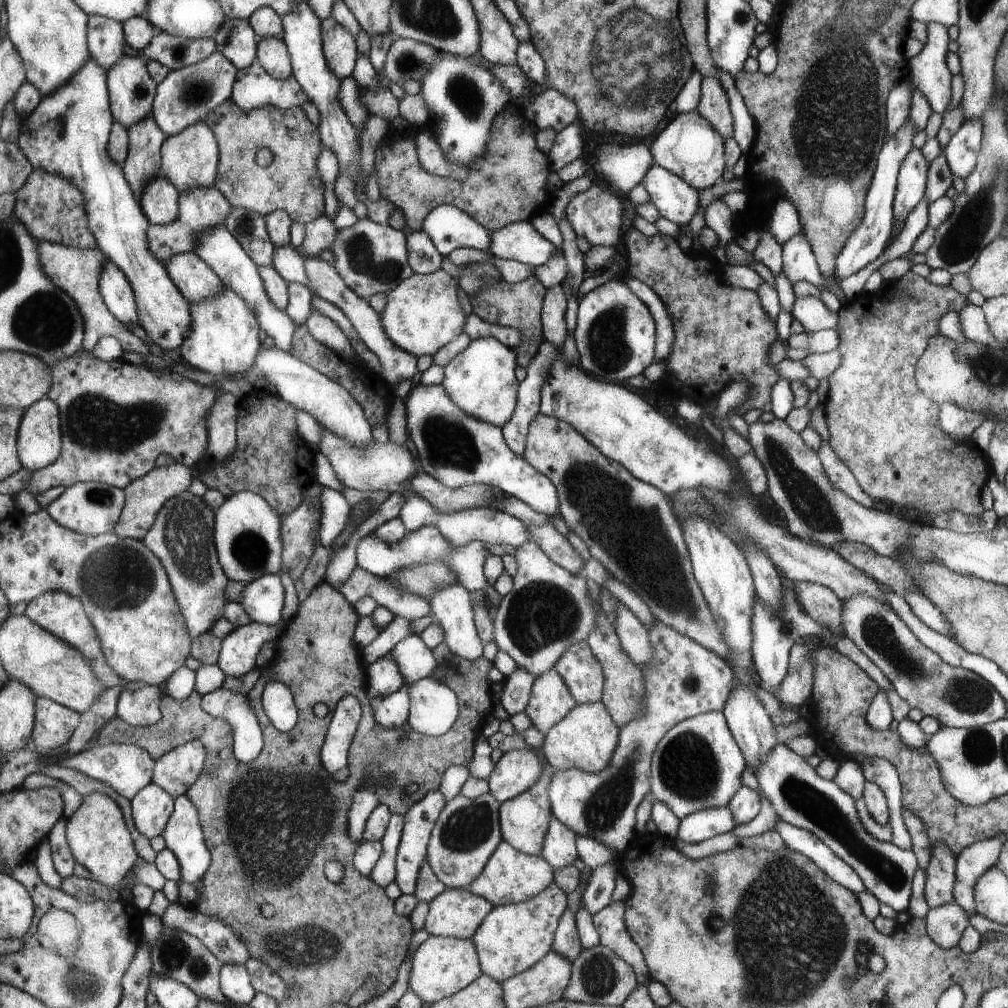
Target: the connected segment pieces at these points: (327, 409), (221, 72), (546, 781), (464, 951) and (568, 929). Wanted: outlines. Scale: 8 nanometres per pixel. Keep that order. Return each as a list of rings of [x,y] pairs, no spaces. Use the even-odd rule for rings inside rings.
[[[261,345],[258,356],[254,360],[254,366],[250,366],[248,372],[234,374],[233,376],[234,378],[250,380],[253,385],[260,378],[266,378],[266,382],[274,384],[274,388],[276,388],[275,396],[292,403],[300,410],[304,410],[317,423],[320,422],[324,428],[328,428],[332,434],[336,434],[344,440],[348,438],[348,442],[354,444],[354,446],[364,446],[364,444],[370,444],[373,440],[372,427],[353,396],[338,382],[317,372],[292,354],[286,354],[286,352],[274,347],[262,348]]]
[[[218,50],[208,56],[208,59],[200,60],[200,63],[171,71],[162,82],[158,82],[154,118],[159,130],[166,136],[176,136],[192,124],[209,123],[208,115],[231,99],[234,94],[238,73],[236,66]]]
[[[550,768],[544,770],[544,776],[532,788],[508,800],[499,808],[499,820],[502,826],[503,842],[524,854],[541,856],[546,843],[547,832],[551,825],[550,785],[552,781]]]
[[[430,935],[428,940],[418,946],[412,958],[409,986],[412,992],[422,998],[423,1003],[436,1003],[467,988],[468,984],[475,983],[481,975],[483,970],[472,939]]]
[[[568,903],[567,911],[564,912],[563,918],[559,922],[558,931],[555,933],[554,946],[551,951],[574,962],[582,950],[575,916],[572,916],[570,903]]]

